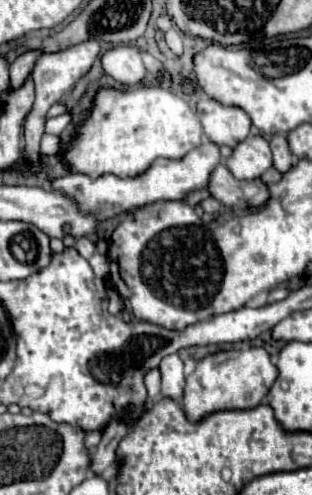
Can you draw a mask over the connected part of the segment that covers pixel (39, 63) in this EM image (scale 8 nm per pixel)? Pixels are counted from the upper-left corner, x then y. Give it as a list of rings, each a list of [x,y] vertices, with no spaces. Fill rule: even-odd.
[[[86,40],[86,42],[80,42],[76,46],[70,46],[70,48],[64,48],[64,50],[58,50],[58,52],[42,52],[38,58],[36,58],[36,64],[34,64],[34,70],[32,70],[32,78],[34,78],[34,84],[36,84],[36,100],[34,100],[34,108],[32,112],[28,114],[26,122],[24,122],[24,144],[26,144],[26,160],[28,160],[28,168],[30,170],[38,170],[40,168],[40,138],[44,134],[44,122],[46,122],[46,112],[52,104],[60,102],[62,94],[66,90],[70,90],[78,80],[80,76],[92,66],[92,62],[98,58],[100,54],[100,44],[96,40]]]

